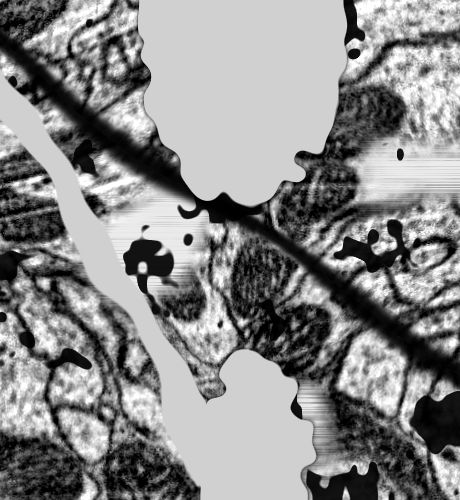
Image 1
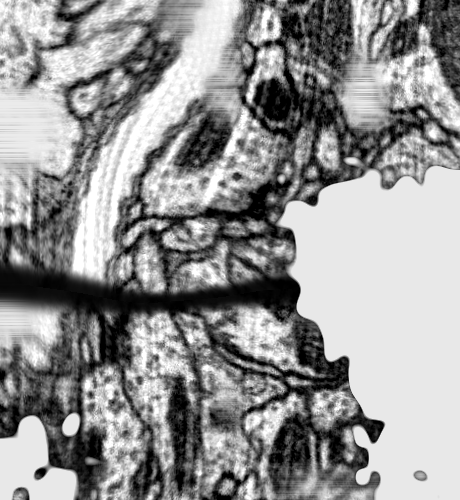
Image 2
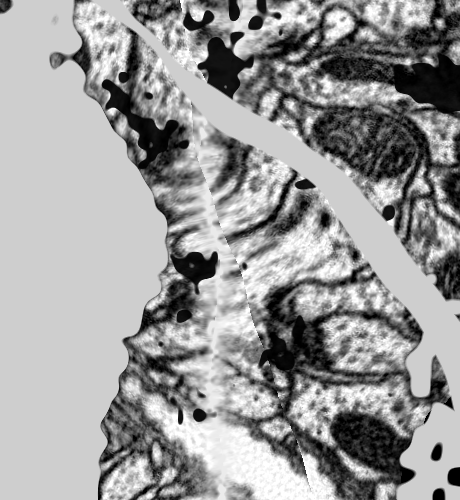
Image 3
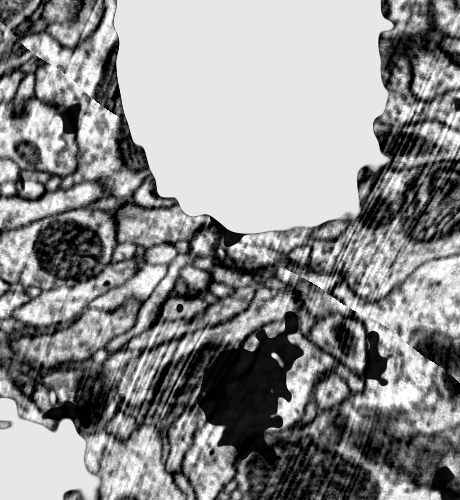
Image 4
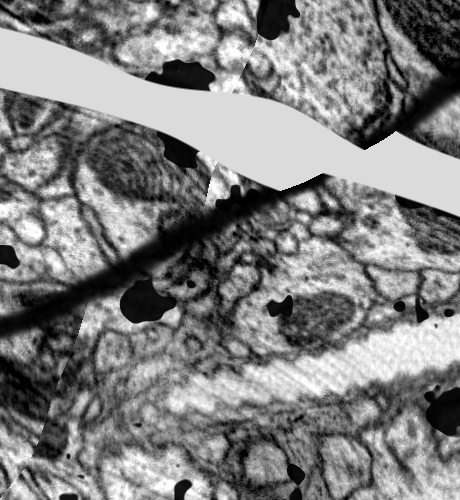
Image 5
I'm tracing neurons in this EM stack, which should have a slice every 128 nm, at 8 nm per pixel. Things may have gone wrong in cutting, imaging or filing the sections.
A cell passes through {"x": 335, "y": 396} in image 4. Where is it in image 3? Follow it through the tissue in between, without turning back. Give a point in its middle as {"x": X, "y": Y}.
{"x": 278, "y": 428}

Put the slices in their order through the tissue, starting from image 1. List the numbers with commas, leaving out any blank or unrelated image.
1, 5, 2, 3, 4

